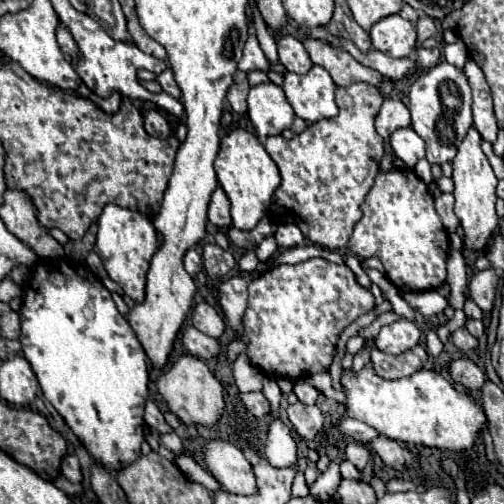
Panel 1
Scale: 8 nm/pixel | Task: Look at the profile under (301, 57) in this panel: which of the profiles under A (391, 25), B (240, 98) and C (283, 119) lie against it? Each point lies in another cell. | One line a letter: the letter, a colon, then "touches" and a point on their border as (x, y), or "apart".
A: apart
B: apart
C: apart

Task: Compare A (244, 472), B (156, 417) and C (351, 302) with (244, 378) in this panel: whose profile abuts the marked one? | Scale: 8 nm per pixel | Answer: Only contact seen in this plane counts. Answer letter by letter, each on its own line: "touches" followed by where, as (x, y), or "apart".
A: apart
B: apart
C: touches (247, 357)

